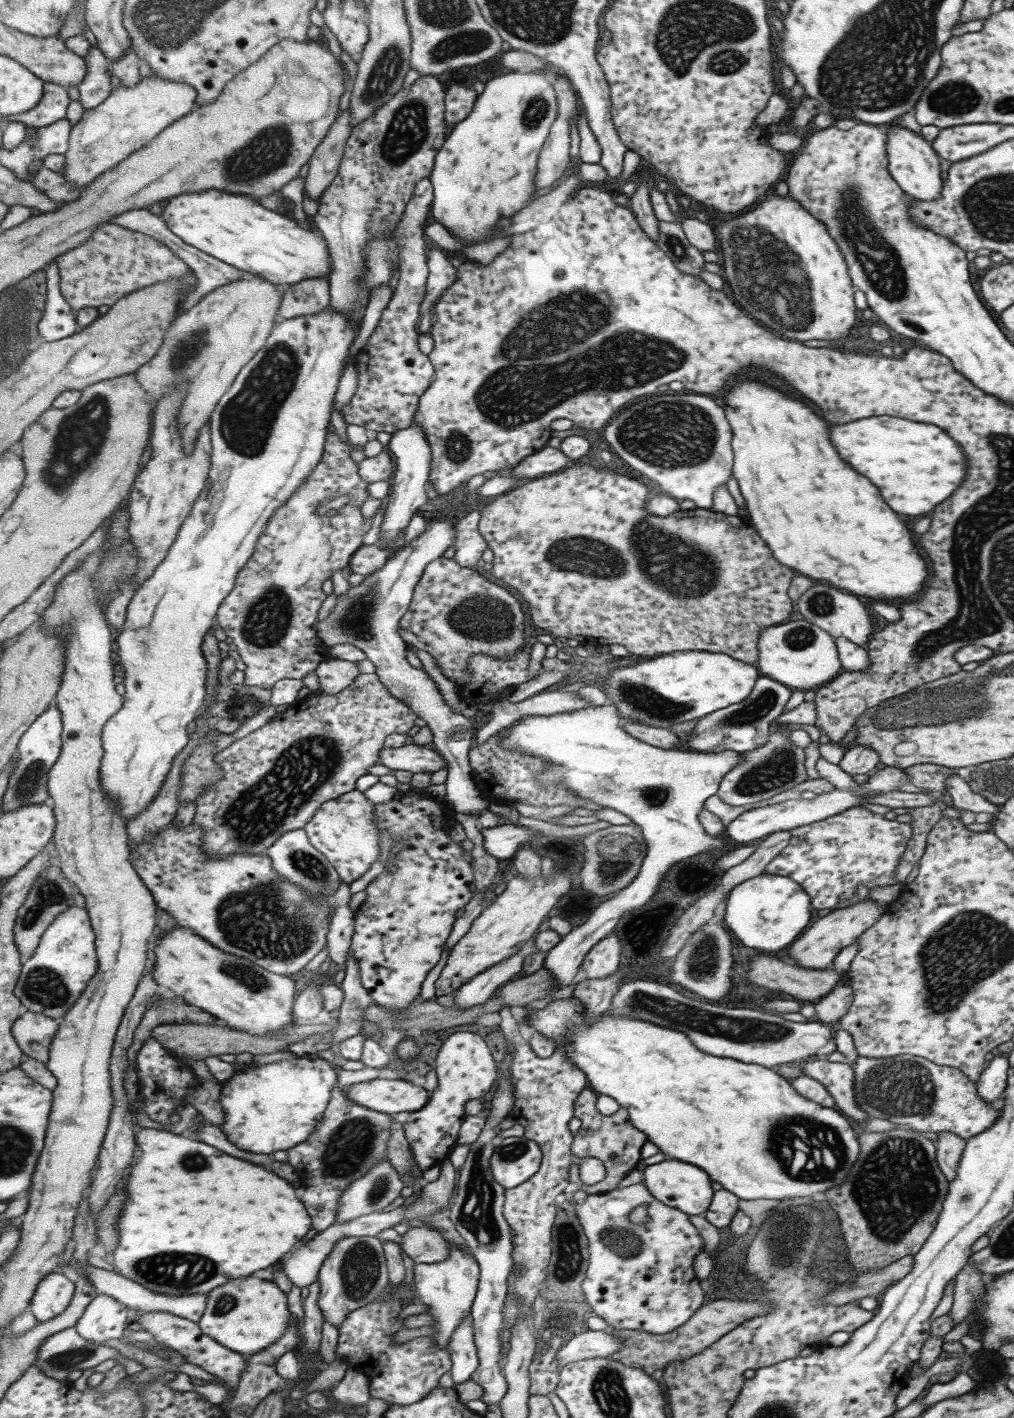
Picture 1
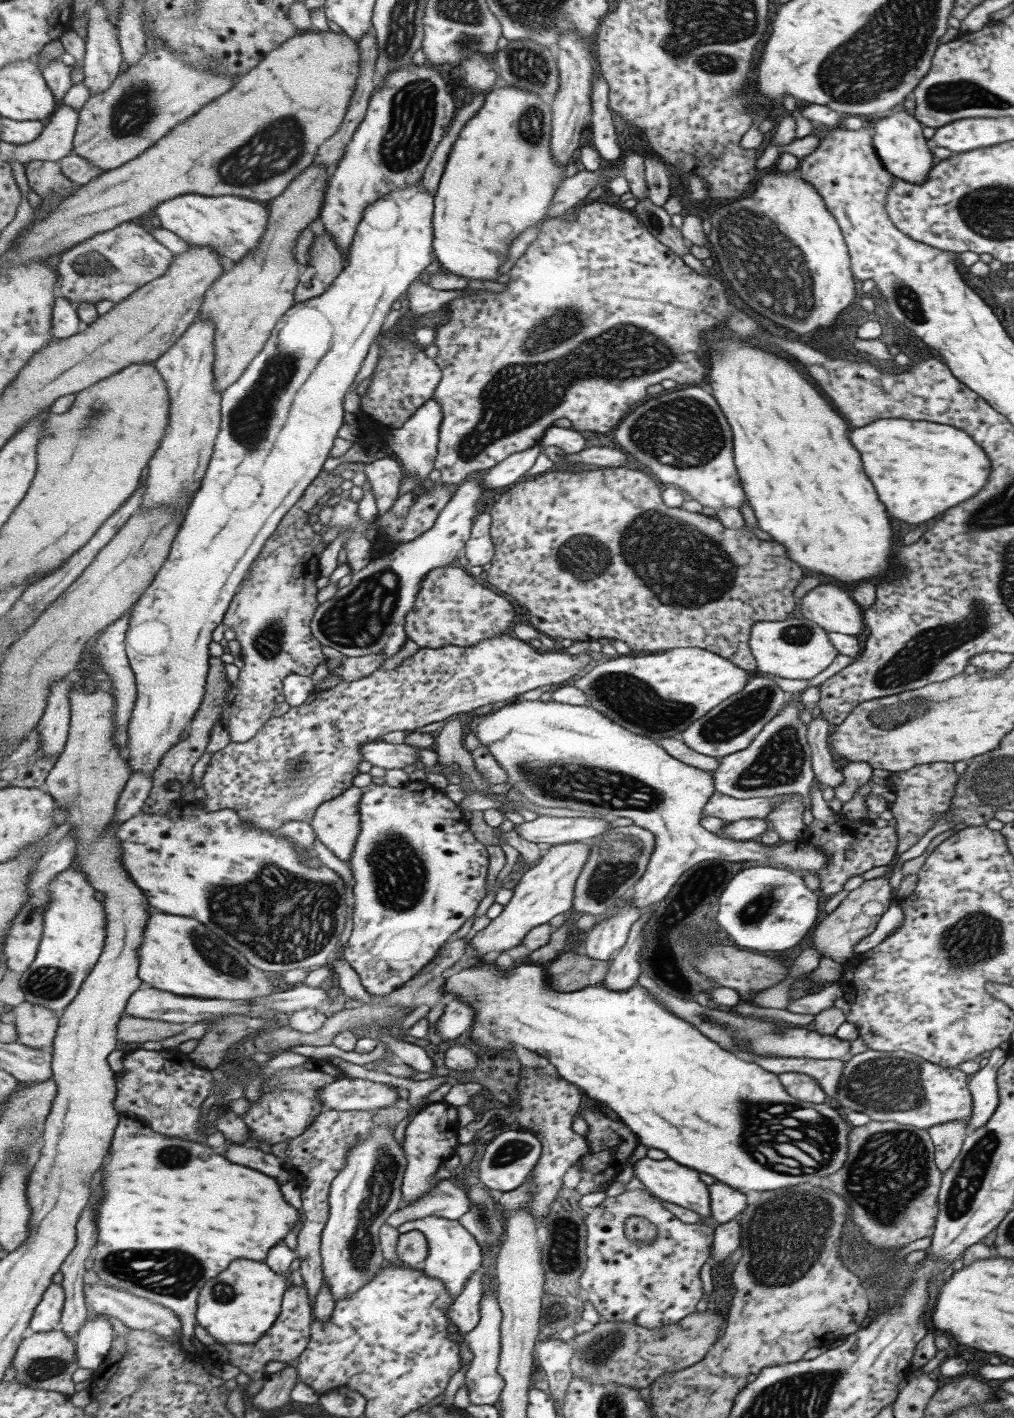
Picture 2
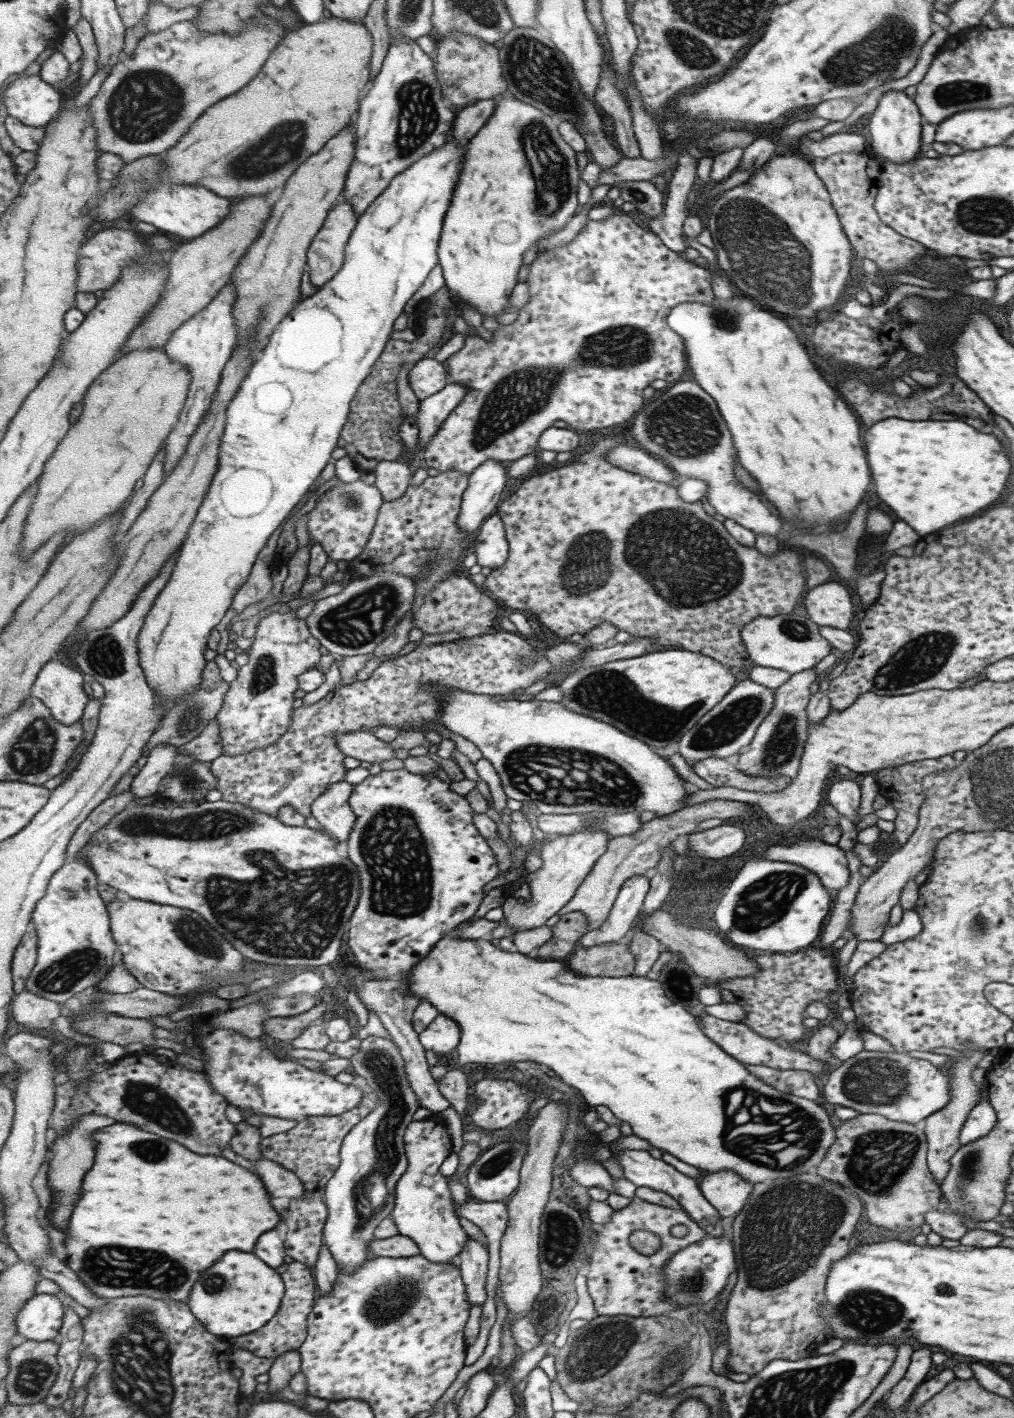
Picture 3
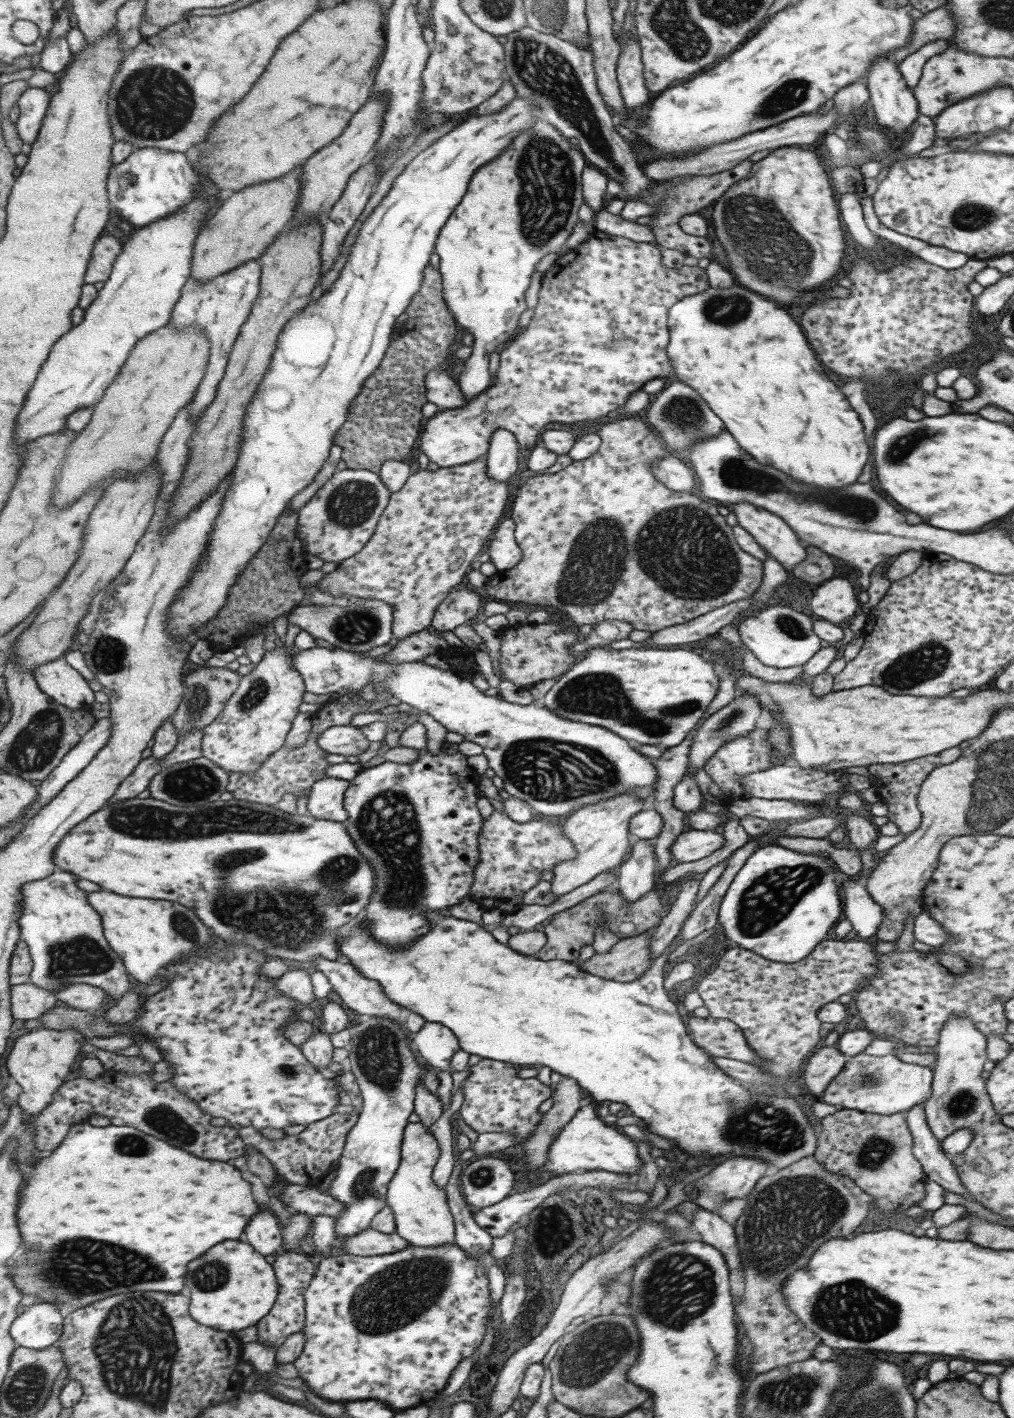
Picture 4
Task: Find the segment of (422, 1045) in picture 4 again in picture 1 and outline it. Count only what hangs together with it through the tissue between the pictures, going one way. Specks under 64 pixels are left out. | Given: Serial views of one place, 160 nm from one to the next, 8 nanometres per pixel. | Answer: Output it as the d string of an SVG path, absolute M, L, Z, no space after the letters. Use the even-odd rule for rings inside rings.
M513 955L465 983L462 989L453 994L457 1009L461 1011L485 1004L496 990L505 986L515 974L523 970L525 959L526 956Z

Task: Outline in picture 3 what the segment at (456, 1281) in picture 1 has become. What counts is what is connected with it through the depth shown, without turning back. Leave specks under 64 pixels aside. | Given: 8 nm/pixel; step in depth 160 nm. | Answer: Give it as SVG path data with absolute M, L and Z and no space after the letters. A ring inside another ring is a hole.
M432 1113L426 1119L413 1121L404 1138L409 1166L398 1182L397 1202L391 1216L400 1234L413 1238L422 1250L422 1255L431 1262L459 1263L459 1256L470 1237L457 1217L453 1194L449 1188L451 1180L439 1172L441 1164L454 1152L454 1142L447 1131L447 1122L440 1113Z

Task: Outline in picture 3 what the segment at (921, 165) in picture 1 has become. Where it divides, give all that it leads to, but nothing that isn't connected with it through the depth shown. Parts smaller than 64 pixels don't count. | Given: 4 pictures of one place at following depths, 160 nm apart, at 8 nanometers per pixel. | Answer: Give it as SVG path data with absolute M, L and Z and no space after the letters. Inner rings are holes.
M887 90L877 100L877 106L869 118L864 118L867 123L870 146L884 158L885 163L907 164L913 162L917 157L922 156L919 152L920 124L923 122L917 105L903 91Z

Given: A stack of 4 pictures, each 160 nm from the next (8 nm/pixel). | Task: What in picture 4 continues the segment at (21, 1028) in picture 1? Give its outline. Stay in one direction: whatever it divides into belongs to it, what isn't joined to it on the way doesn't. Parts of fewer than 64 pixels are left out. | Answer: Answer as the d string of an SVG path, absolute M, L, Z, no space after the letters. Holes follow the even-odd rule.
M23 983L13 986L12 1014L17 1020L41 1018L46 1012L57 1006L57 995L39 988L35 983Z

